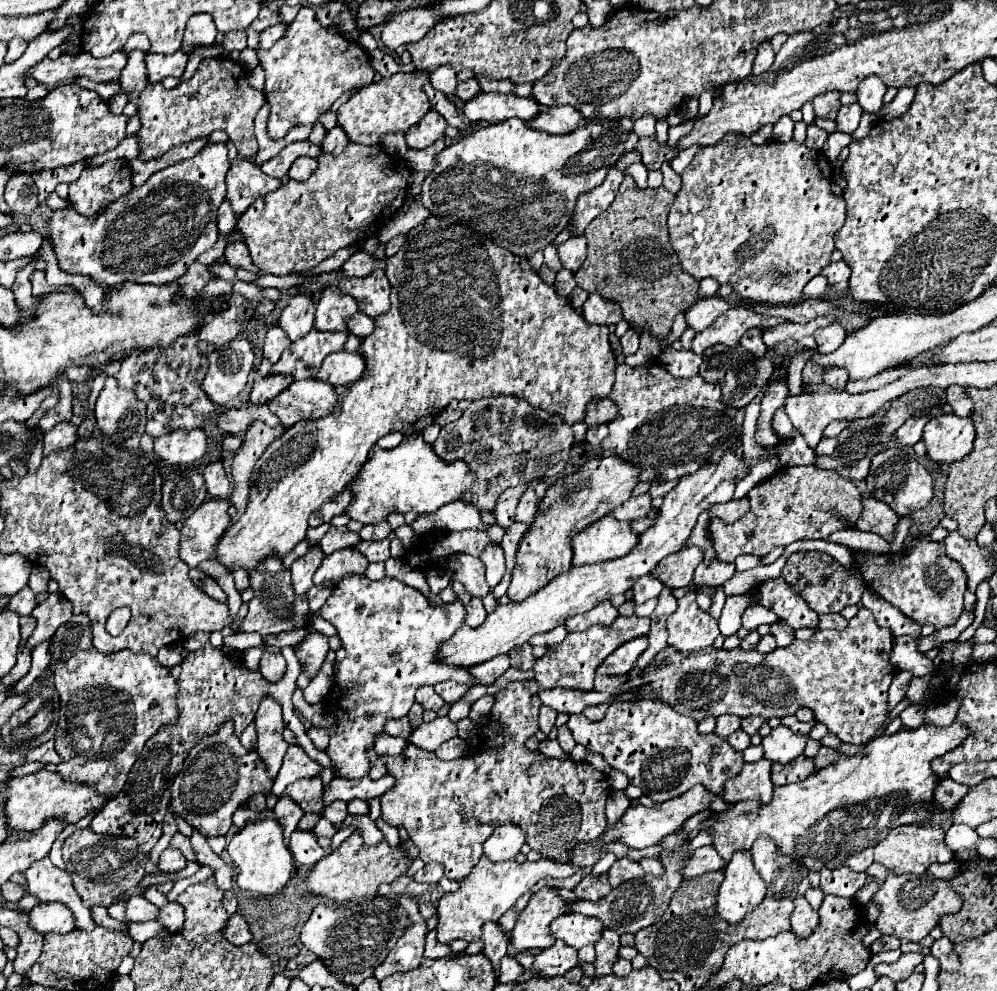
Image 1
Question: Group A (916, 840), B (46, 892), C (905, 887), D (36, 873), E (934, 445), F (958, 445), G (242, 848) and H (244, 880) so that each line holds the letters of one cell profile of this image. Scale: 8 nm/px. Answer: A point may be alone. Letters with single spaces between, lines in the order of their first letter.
A
B D
C
E F
G H

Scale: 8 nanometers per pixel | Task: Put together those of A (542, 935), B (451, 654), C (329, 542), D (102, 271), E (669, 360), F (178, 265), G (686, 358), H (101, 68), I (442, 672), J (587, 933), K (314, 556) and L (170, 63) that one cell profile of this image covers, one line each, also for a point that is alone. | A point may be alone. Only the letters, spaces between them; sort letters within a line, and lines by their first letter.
A
B
C
D F
E G
H
I
J
K
L

